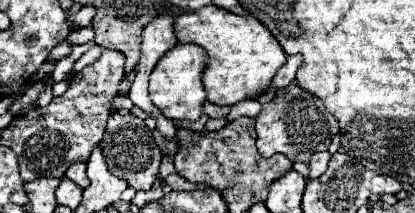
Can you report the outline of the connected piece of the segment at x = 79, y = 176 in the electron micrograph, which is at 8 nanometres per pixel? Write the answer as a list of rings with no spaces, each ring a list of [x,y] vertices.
[[[75,162],[75,164],[71,164],[69,168],[67,168],[67,176],[73,180],[73,182],[77,182],[81,188],[87,188],[89,186],[89,178],[87,178],[87,174],[85,174],[85,164],[83,162]]]

